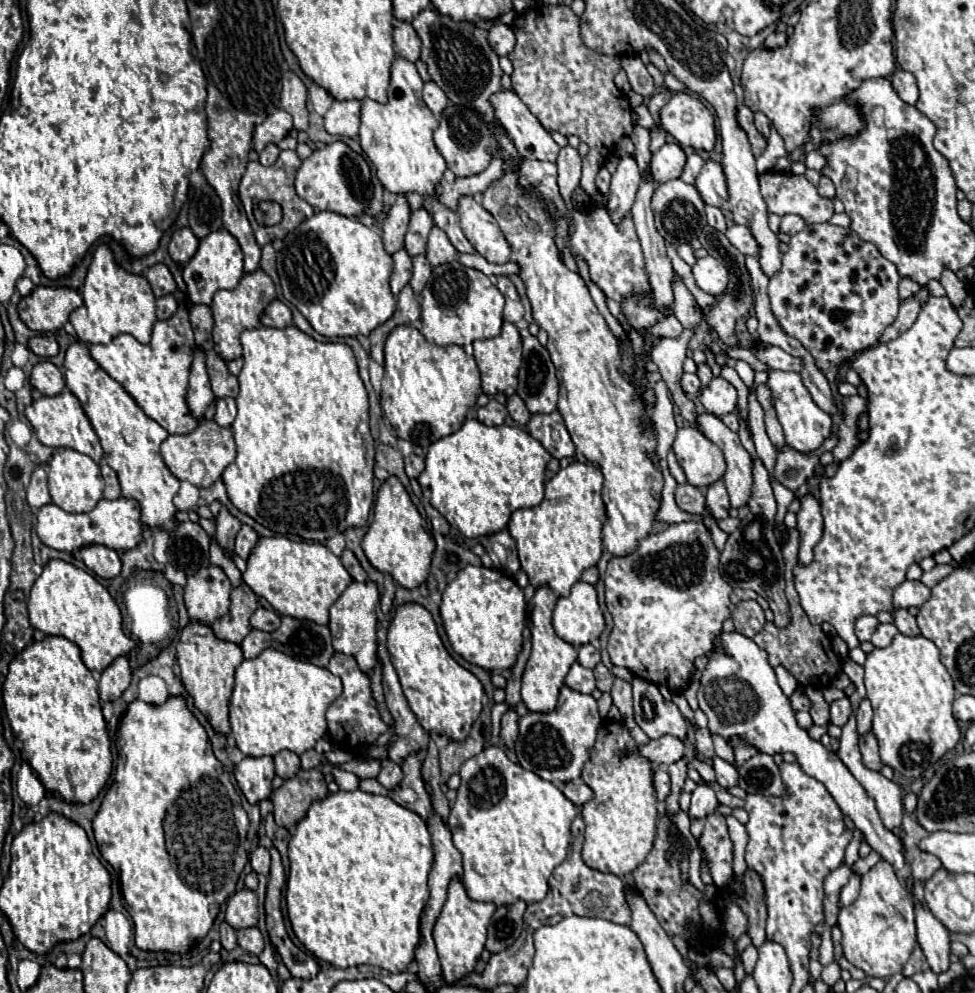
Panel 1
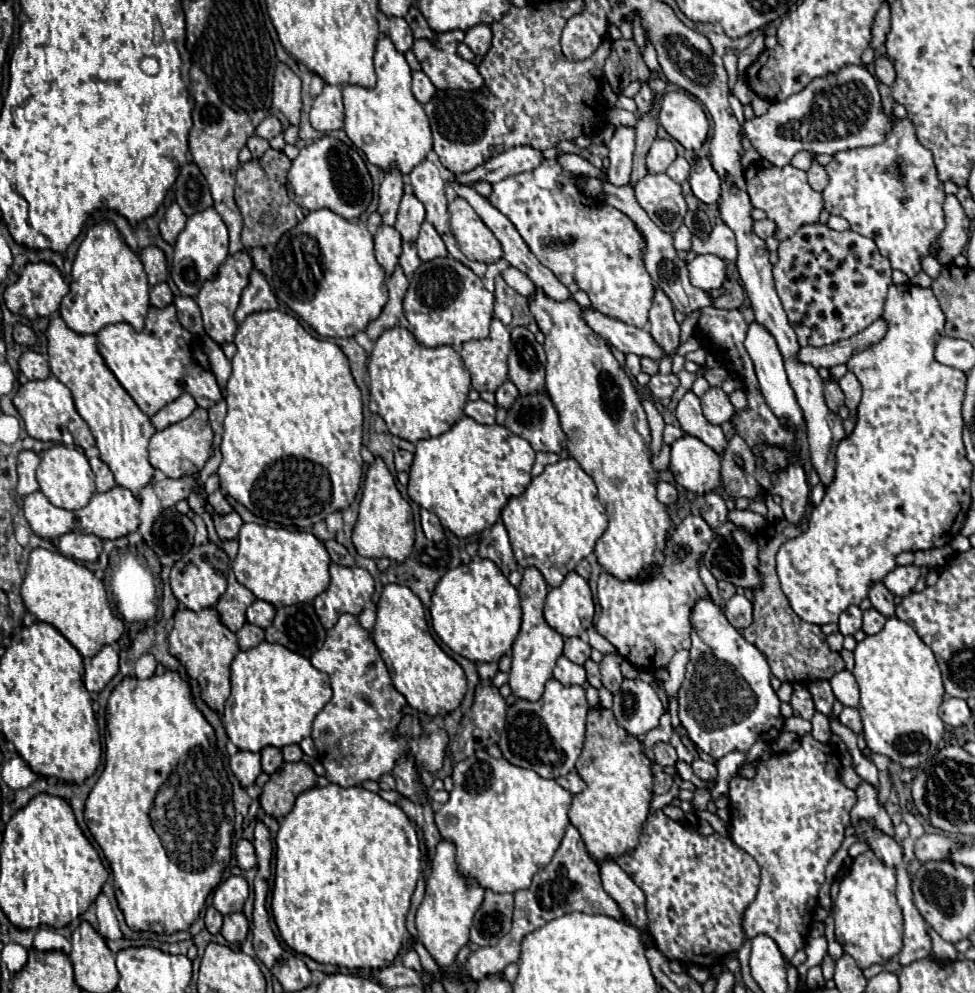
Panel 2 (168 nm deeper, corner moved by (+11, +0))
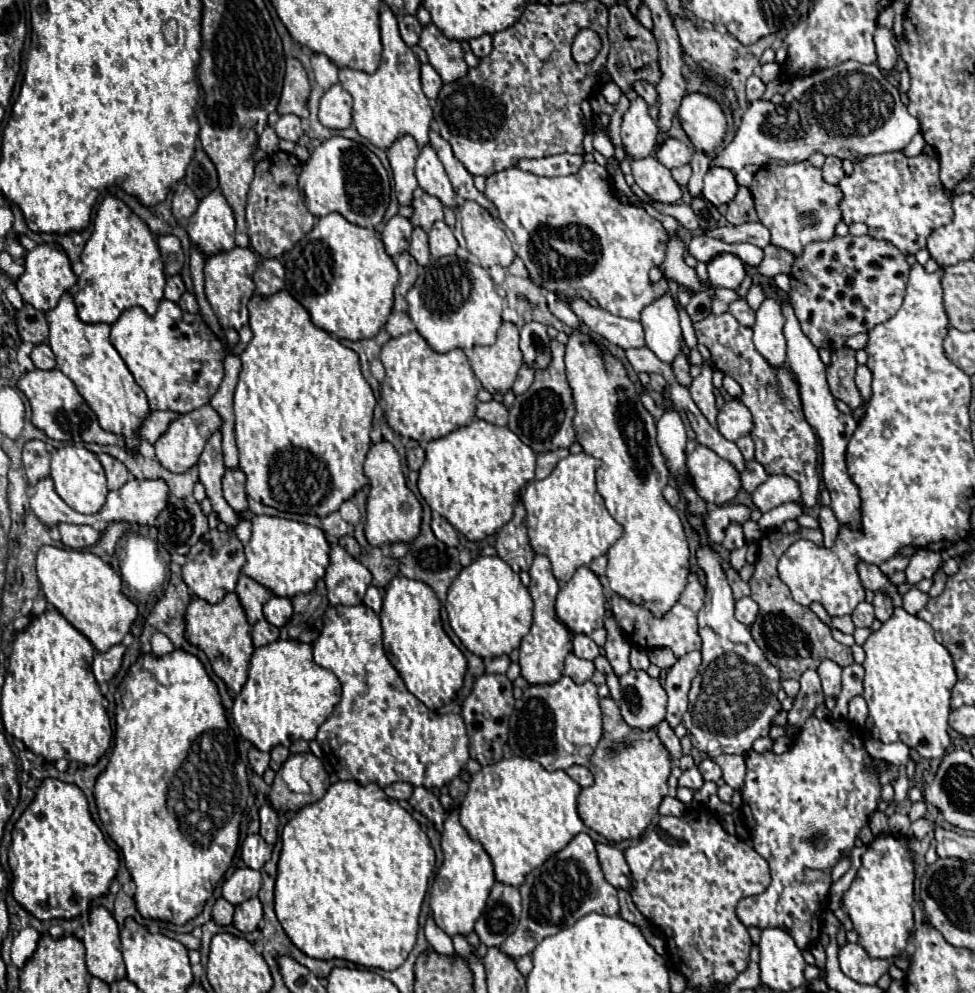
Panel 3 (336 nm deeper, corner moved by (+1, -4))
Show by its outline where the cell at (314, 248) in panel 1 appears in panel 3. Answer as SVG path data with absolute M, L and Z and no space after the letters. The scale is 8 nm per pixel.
M330 213L326 217L320 217L314 229L304 239L300 239L292 251L282 255L282 263L286 267L286 289L308 309L316 327L340 339L358 341L376 337L378 331L386 325L394 305L398 269L392 257L386 255L384 243L374 229L352 225L340 213Z

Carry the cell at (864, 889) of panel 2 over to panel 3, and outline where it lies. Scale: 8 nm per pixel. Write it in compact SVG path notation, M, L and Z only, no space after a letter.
M890 833L876 837L868 845L850 889L844 893L844 909L854 923L860 939L858 943L870 953L870 957L890 959L892 955L906 949L908 937L914 931L912 903L914 859L908 847L908 839L898 839Z

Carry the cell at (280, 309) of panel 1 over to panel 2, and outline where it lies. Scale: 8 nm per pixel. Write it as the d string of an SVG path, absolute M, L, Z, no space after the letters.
M254 269L250 275L250 285L244 289L240 305L236 309L236 321L242 323L250 313L258 313L258 311L272 311L278 309L276 296L270 291L268 281Z

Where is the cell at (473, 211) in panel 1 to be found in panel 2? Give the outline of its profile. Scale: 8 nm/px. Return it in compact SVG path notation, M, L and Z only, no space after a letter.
M456 197L448 205L448 213L450 213L452 235L456 237L460 251L468 259L474 259L486 265L502 259L502 247L498 239L464 199Z

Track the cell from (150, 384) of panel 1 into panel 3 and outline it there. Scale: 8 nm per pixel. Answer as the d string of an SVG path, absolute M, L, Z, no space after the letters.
M162 299L156 315L146 315L142 307L130 307L126 309L118 321L112 323L110 343L116 347L120 357L126 361L128 369L132 371L136 383L144 389L148 397L150 409L162 409L162 411L174 411L174 413L188 413L194 411L206 403L210 403L210 397L218 391L222 377L224 377L224 365L220 357L226 357L228 341L220 339L208 323L202 319L200 313L186 313L176 303L170 303L168 299Z

